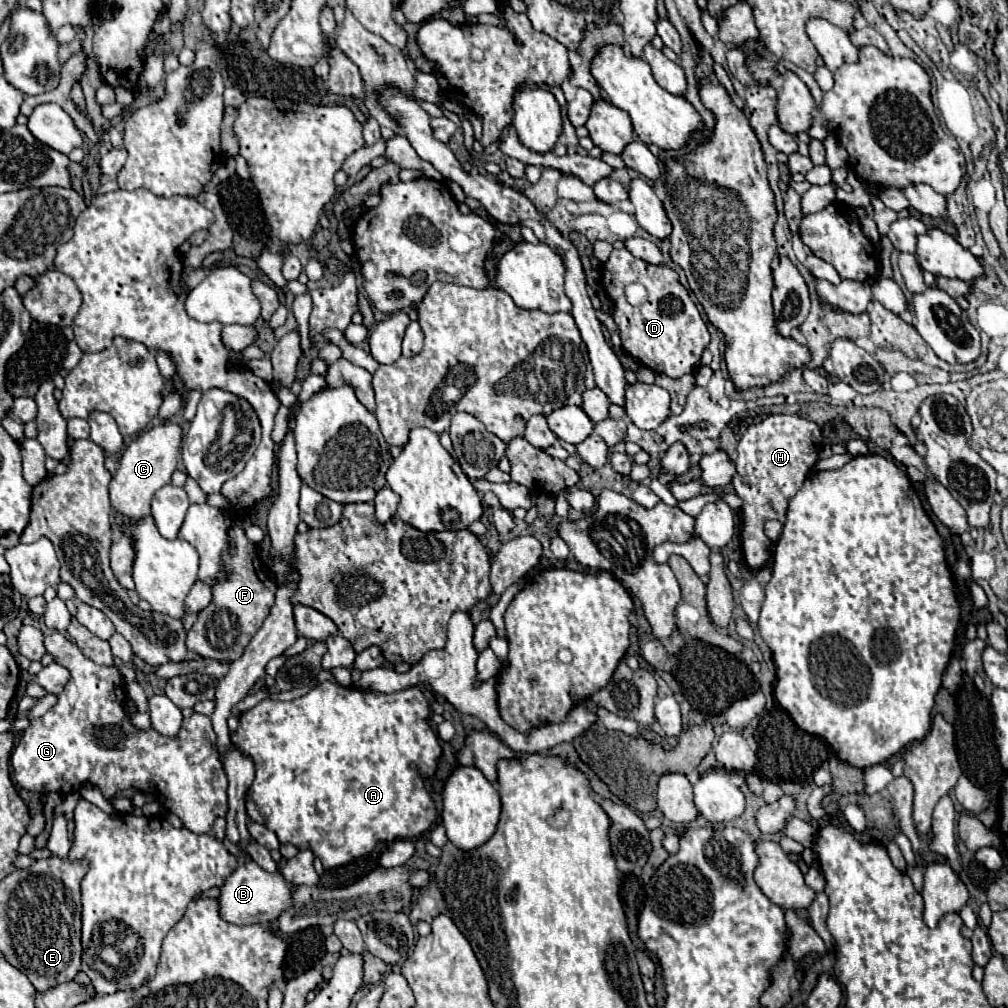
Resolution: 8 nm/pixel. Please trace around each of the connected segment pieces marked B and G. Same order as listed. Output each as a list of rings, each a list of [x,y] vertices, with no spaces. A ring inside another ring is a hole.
[[[247,862],[231,872],[221,886],[221,894],[217,898],[219,914],[225,922],[237,926],[251,926],[251,924],[267,924],[275,920],[285,908],[291,904],[291,884],[283,880],[279,872],[269,874],[261,870],[255,862]]]
[[[51,632],[51,634],[45,636],[45,650],[53,656],[53,662],[65,666],[65,668],[71,672],[71,678],[69,678],[69,682],[65,684],[63,692],[57,696],[57,704],[55,704],[53,708],[49,708],[49,712],[47,712],[45,716],[37,718],[37,720],[31,720],[29,728],[23,732],[21,740],[17,742],[17,746],[15,746],[13,754],[11,754],[11,768],[13,768],[15,784],[17,784],[19,788],[25,788],[25,790],[35,790],[35,792],[61,792],[61,794],[71,794],[71,792],[81,790],[85,784],[93,784],[93,786],[97,786],[97,788],[101,790],[101,794],[103,794],[107,800],[113,798],[117,792],[121,792],[121,790],[125,790],[125,788],[139,788],[139,790],[145,792],[145,794],[155,794],[155,796],[163,802],[163,806],[165,806],[169,812],[173,812],[173,814],[177,814],[177,816],[181,818],[181,822],[183,822],[185,828],[189,828],[191,832],[197,832],[197,834],[207,834],[207,832],[211,830],[215,818],[227,814],[227,792],[225,792],[225,790],[227,790],[227,776],[225,776],[225,770],[223,770],[219,752],[217,752],[217,748],[215,748],[215,732],[213,732],[211,720],[209,720],[207,716],[203,716],[203,714],[193,714],[193,716],[189,716],[189,718],[183,718],[181,730],[179,730],[179,734],[173,736],[173,738],[171,738],[171,736],[159,734],[155,728],[139,730],[139,728],[135,728],[135,726],[131,724],[131,718],[127,716],[127,712],[125,712],[125,708],[123,708],[123,704],[125,704],[125,682],[123,682],[123,678],[121,678],[121,674],[119,674],[119,670],[117,670],[115,666],[99,666],[99,664],[87,660],[87,658],[81,654],[81,650],[77,648],[77,644],[71,642],[71,640],[69,640],[65,634],[61,634],[61,632]]]

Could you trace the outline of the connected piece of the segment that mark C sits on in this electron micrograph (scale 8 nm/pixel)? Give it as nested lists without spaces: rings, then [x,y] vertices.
[[[163,422],[159,426],[153,426],[149,432],[137,434],[121,454],[119,468],[113,474],[109,486],[113,510],[129,518],[145,518],[151,512],[153,494],[171,482],[171,474],[177,468],[181,444],[183,444],[183,428],[175,422]]]

